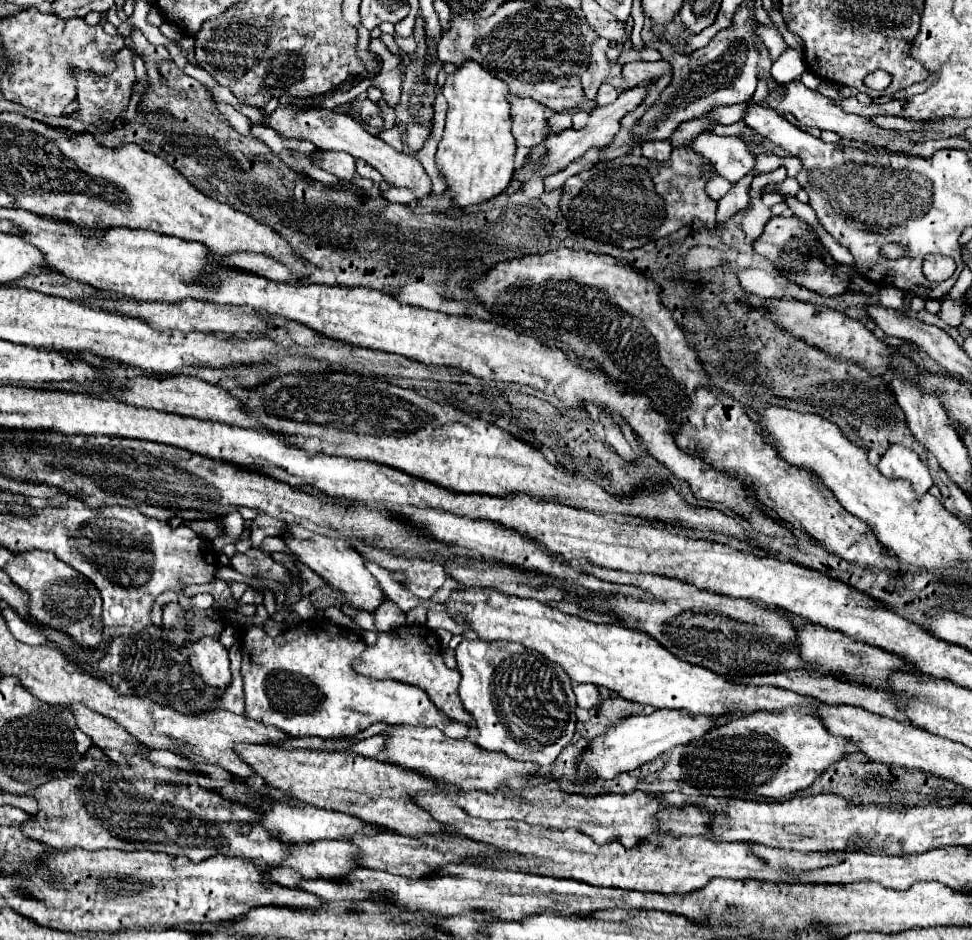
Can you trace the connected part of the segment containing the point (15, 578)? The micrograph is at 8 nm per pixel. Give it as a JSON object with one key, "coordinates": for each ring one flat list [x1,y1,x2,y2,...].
{"coordinates":[[28,550,28,552,18,552,14,554,14,560,6,562,2,568,10,580,28,594,28,614,34,618,38,624,48,626,52,630,58,630,72,638,78,646,96,650,104,638,102,638,102,598,98,588,78,570,72,566,66,566,62,560,58,560,50,552,42,550]]}

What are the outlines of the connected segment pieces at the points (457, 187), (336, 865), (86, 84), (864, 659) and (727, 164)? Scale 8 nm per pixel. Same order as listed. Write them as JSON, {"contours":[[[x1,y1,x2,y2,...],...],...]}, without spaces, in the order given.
{"contours":[[[466,62,466,66,456,68,454,74,446,76,446,84,442,90,448,102,444,136,436,150,436,168,446,180,446,194,454,200,458,210,472,210,498,194,502,194,514,172,514,136,510,134,510,110,508,110,508,90,506,82,494,78,490,72,482,70,476,62]],[[318,840,318,842,290,842,288,854,282,864,270,868,270,882,278,882,284,886,296,886,302,878,330,878,334,874,346,874,350,868,358,868,354,858,358,856,358,848,348,840]],[[128,48,120,50,114,56,114,64,116,64,116,70,110,74,98,74,98,72,78,70,78,68,72,70,72,74,76,78,76,102,78,102,78,110,74,112,74,116,78,120,94,124,100,128,104,124,112,124,112,122,120,120,122,114,126,112,130,96,132,96,132,86,136,80,130,50]],[[798,618,798,626,800,626,798,640,800,640,800,654,802,654,802,658,806,662,822,668,822,670,844,670,852,678,866,680,866,684,868,682,882,684,882,682,886,682,892,676,892,672,898,672,898,670,906,670,906,672,912,672,916,676,922,676,918,670,914,670,908,662,904,662,896,654,890,654,890,652,884,652,884,650,880,650,876,646,862,644,862,642,852,640,852,638,846,638,846,636,842,636,842,632,826,630,822,626,808,624,808,622,804,622,800,618]],[[706,132,694,138,692,148,710,160,716,172,732,184,754,168,754,156,746,150,744,140,738,136,716,136]]]}

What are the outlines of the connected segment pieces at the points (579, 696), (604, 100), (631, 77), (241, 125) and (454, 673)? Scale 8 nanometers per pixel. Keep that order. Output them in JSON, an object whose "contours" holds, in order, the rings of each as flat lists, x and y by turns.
{"contours":[[[574,684,574,694,576,694,576,702,580,708,594,708,600,706,600,694,598,688,594,684]],[[602,84,602,86,598,88,596,104,598,104,598,106,604,106,604,104,612,104,616,98,618,98,618,92,616,92,616,88,614,88,614,86,610,86,610,84]],[[662,59,655,62,633,61,622,66,624,78,624,90,630,90,634,86,640,86,648,78,657,78,664,74,672,75,671,64]],[[212,98,212,102,216,104,216,110,228,120,228,124,230,124,238,134,242,134,242,136,250,136,250,134,252,134,252,122,250,122,244,114,240,114,232,104,228,104,228,102,224,102,224,100,216,100,216,98]],[[400,626,388,634,378,634,378,640,372,646,366,646,366,650,352,662,352,668,358,674,370,676,370,678,378,678,378,680,392,678,398,682,418,686,448,718,454,718,458,722,466,722,468,726,472,726,470,714,466,714,466,710,462,710,462,704,458,702,460,674,458,670,446,668,442,656,434,652,432,642,428,642,428,634,434,634,434,632,426,626]]]}

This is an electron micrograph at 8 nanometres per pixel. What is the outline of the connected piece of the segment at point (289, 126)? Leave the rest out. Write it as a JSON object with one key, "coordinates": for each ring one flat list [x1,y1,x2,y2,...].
{"coordinates":[[278,106,278,110,274,110,274,114,266,116,266,124,272,126,284,138,304,138,322,150,342,150,354,158,362,158,372,168,376,168,384,176,384,182,388,182,390,186,412,190,418,202,432,194,432,182,430,182,428,174,424,172,422,164,414,156,396,152,392,146,388,146,378,136,370,136,362,124,354,122,346,114,334,114,332,110,326,110,326,108,294,110,292,106]]}

